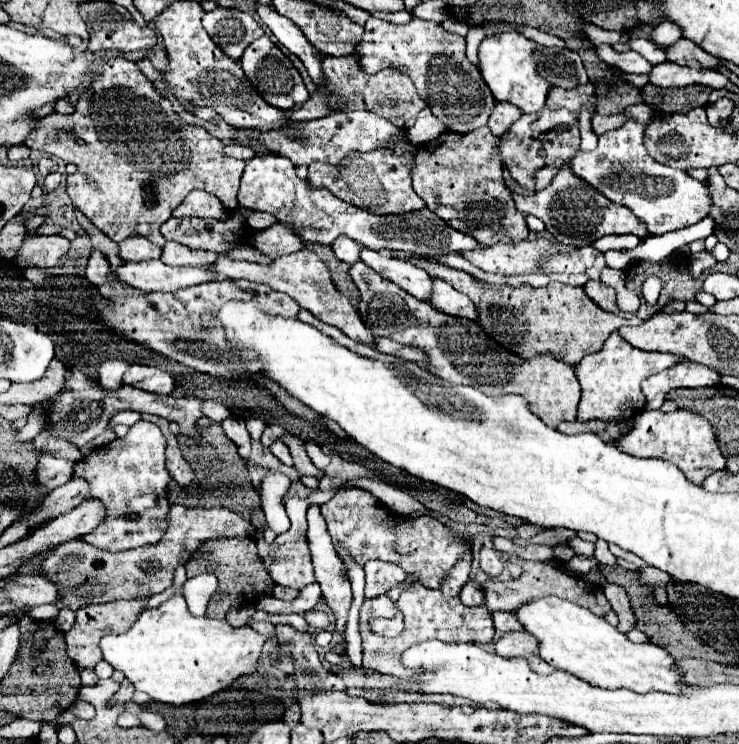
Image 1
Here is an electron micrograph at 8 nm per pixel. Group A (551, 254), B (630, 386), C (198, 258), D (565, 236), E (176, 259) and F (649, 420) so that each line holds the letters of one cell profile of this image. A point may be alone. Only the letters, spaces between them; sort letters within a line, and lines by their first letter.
A
B
C E
D
F

